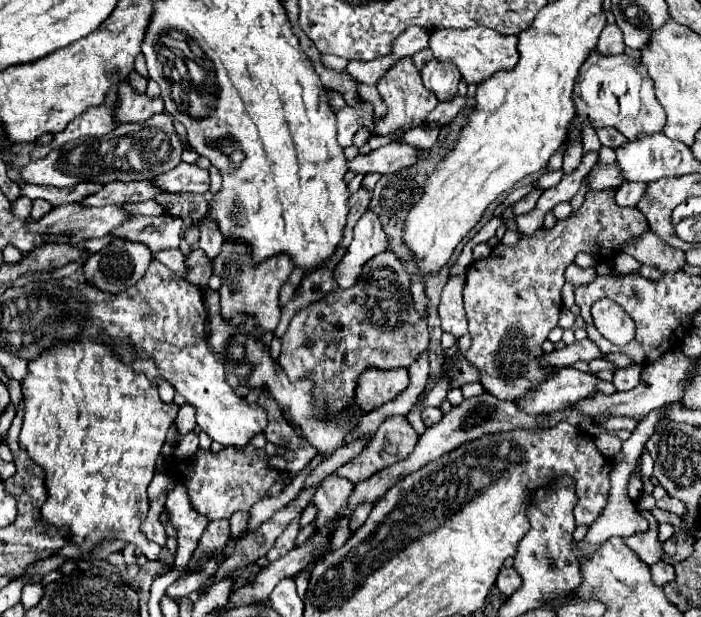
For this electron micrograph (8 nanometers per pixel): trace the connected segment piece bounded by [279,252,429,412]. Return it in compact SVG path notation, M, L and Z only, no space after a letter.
M381 252L373 260L369 260L357 284L349 290L335 290L321 302L309 304L307 308L299 310L285 336L281 338L281 356L279 364L289 376L289 380L311 380L315 384L315 396L327 404L329 412L341 412L353 404L353 394L359 376L369 368L391 370L391 368L409 368L425 350L427 350L427 320L423 320L409 296L411 276L405 272L403 264L393 252Z

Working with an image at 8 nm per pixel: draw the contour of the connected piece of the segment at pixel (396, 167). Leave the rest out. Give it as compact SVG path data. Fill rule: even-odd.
M397 140L373 150L367 156L359 154L355 160L349 160L349 168L359 174L369 174L369 172L391 174L391 172L399 172L401 168L413 166L417 162L417 156L419 156L419 148L403 140Z

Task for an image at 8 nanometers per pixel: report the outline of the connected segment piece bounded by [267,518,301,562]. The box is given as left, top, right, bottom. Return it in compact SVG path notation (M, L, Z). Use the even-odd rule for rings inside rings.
M293 518L293 520L289 522L289 526L285 528L285 532L283 532L283 534L277 538L277 542L275 542L275 546L271 548L271 552L267 554L269 562L273 562L275 558L281 558L283 554L287 554L287 552L289 552L289 550L295 546L295 538L297 538L299 530L301 530L299 518Z

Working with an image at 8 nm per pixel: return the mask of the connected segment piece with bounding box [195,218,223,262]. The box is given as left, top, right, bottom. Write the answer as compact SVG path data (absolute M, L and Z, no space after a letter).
M203 220L199 224L195 224L201 232L201 240L199 240L199 248L207 254L209 262L215 260L215 256L219 256L219 248L223 246L223 236L221 232L217 230L217 226L211 222L211 220Z

